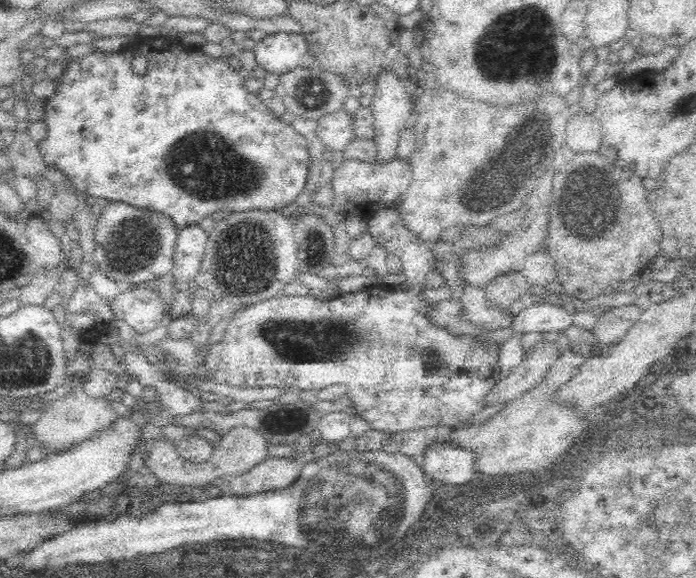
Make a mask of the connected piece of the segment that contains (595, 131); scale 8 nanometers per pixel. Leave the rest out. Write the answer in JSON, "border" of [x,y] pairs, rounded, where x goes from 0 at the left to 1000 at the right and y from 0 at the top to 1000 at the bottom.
{"border":[[[833,194],[830,201],[822,201],[813,215],[813,249],[826,263],[848,263],[859,260],[862,253],[862,221],[851,211],[848,196]]]}

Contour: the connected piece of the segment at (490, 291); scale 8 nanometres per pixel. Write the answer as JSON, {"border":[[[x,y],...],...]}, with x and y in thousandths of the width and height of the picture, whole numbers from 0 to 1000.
{"border":[[[747,465],[721,471],[701,490],[695,498],[697,514],[726,542],[733,542],[734,526],[747,512],[757,510],[761,502],[761,493]]]}

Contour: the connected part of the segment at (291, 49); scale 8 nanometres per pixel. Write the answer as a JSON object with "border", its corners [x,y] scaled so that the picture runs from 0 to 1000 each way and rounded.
{"border":[[[432,55],[382,59],[368,73],[364,88],[371,114],[404,130],[432,114],[434,99],[443,92],[441,69]]]}

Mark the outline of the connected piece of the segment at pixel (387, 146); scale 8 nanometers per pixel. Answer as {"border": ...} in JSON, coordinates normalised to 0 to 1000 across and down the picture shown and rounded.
{"border":[[[546,114],[546,125],[536,137],[540,144],[537,164],[533,166],[533,192],[536,194],[536,216],[539,234],[536,239],[542,246],[545,263],[545,280],[566,275],[569,272],[569,254],[573,234],[583,227],[583,209],[593,192],[588,180],[588,170],[582,145],[578,137],[557,114]]]}

